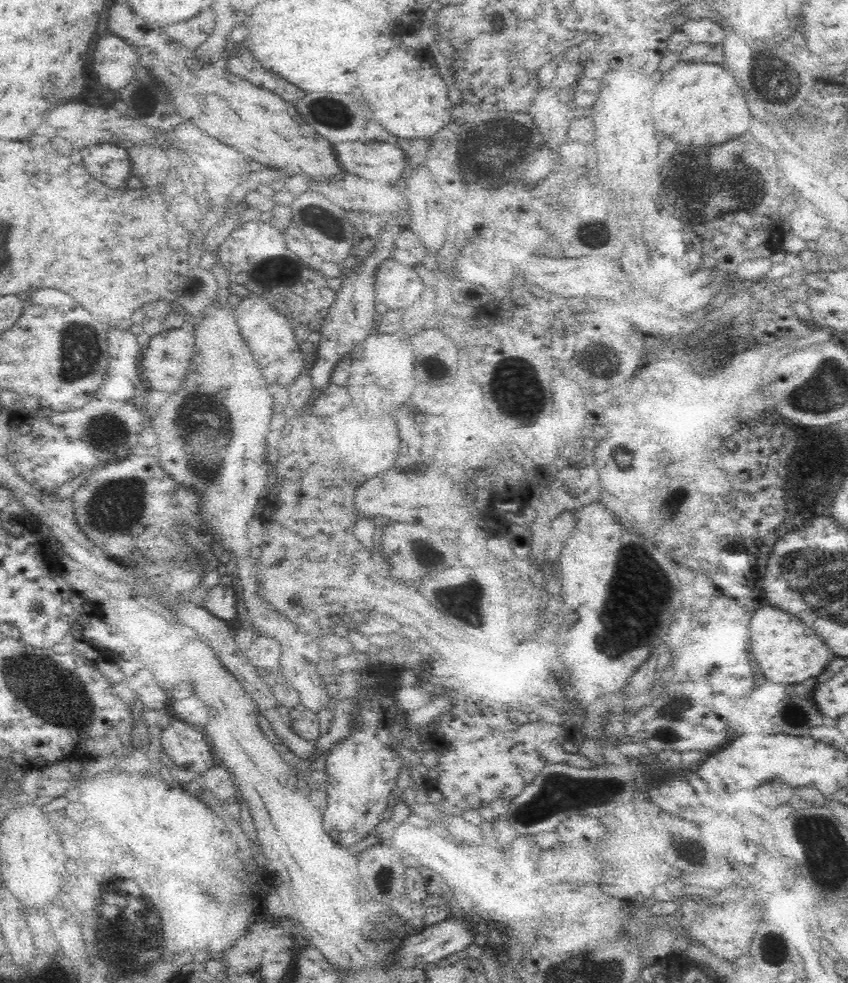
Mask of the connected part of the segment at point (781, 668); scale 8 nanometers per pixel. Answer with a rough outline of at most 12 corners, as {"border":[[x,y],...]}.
{"border":[[752,610],[750,648],[776,684],[828,666],[828,646],[796,616]]}

